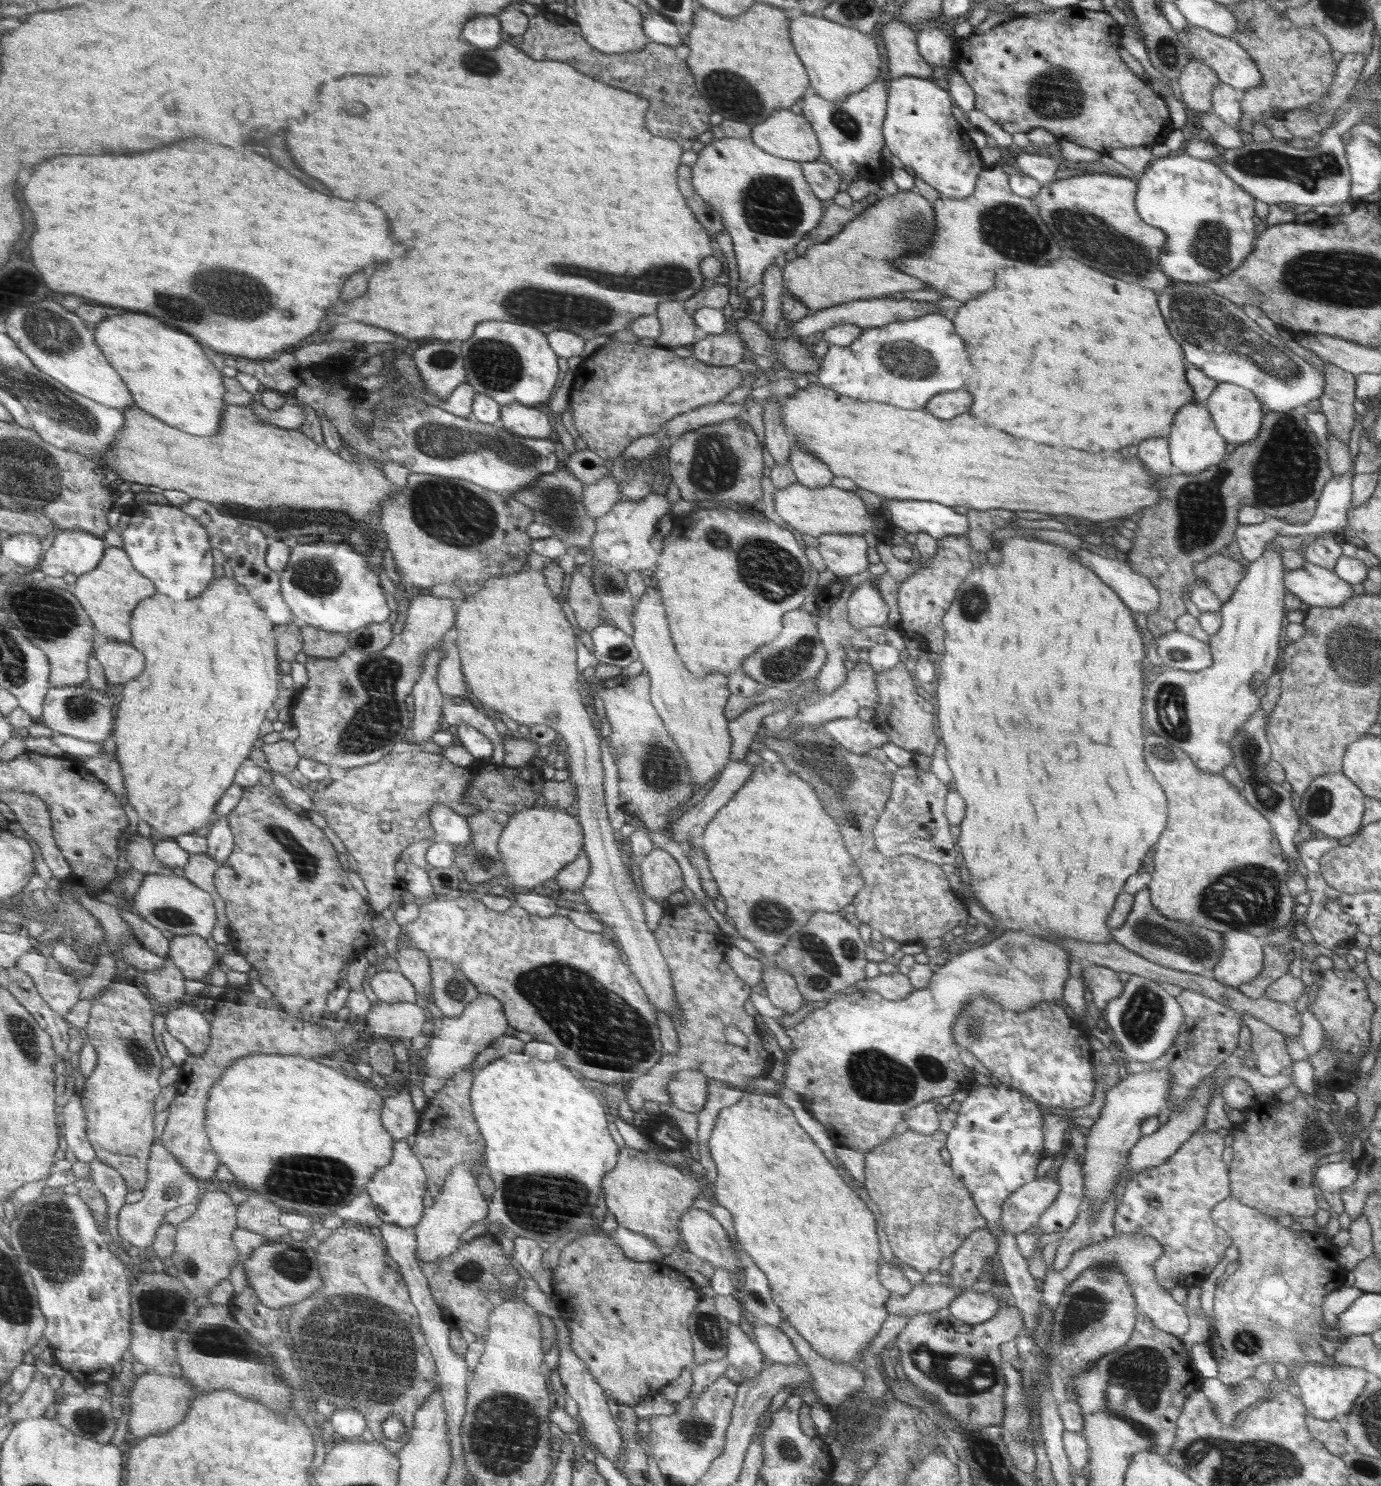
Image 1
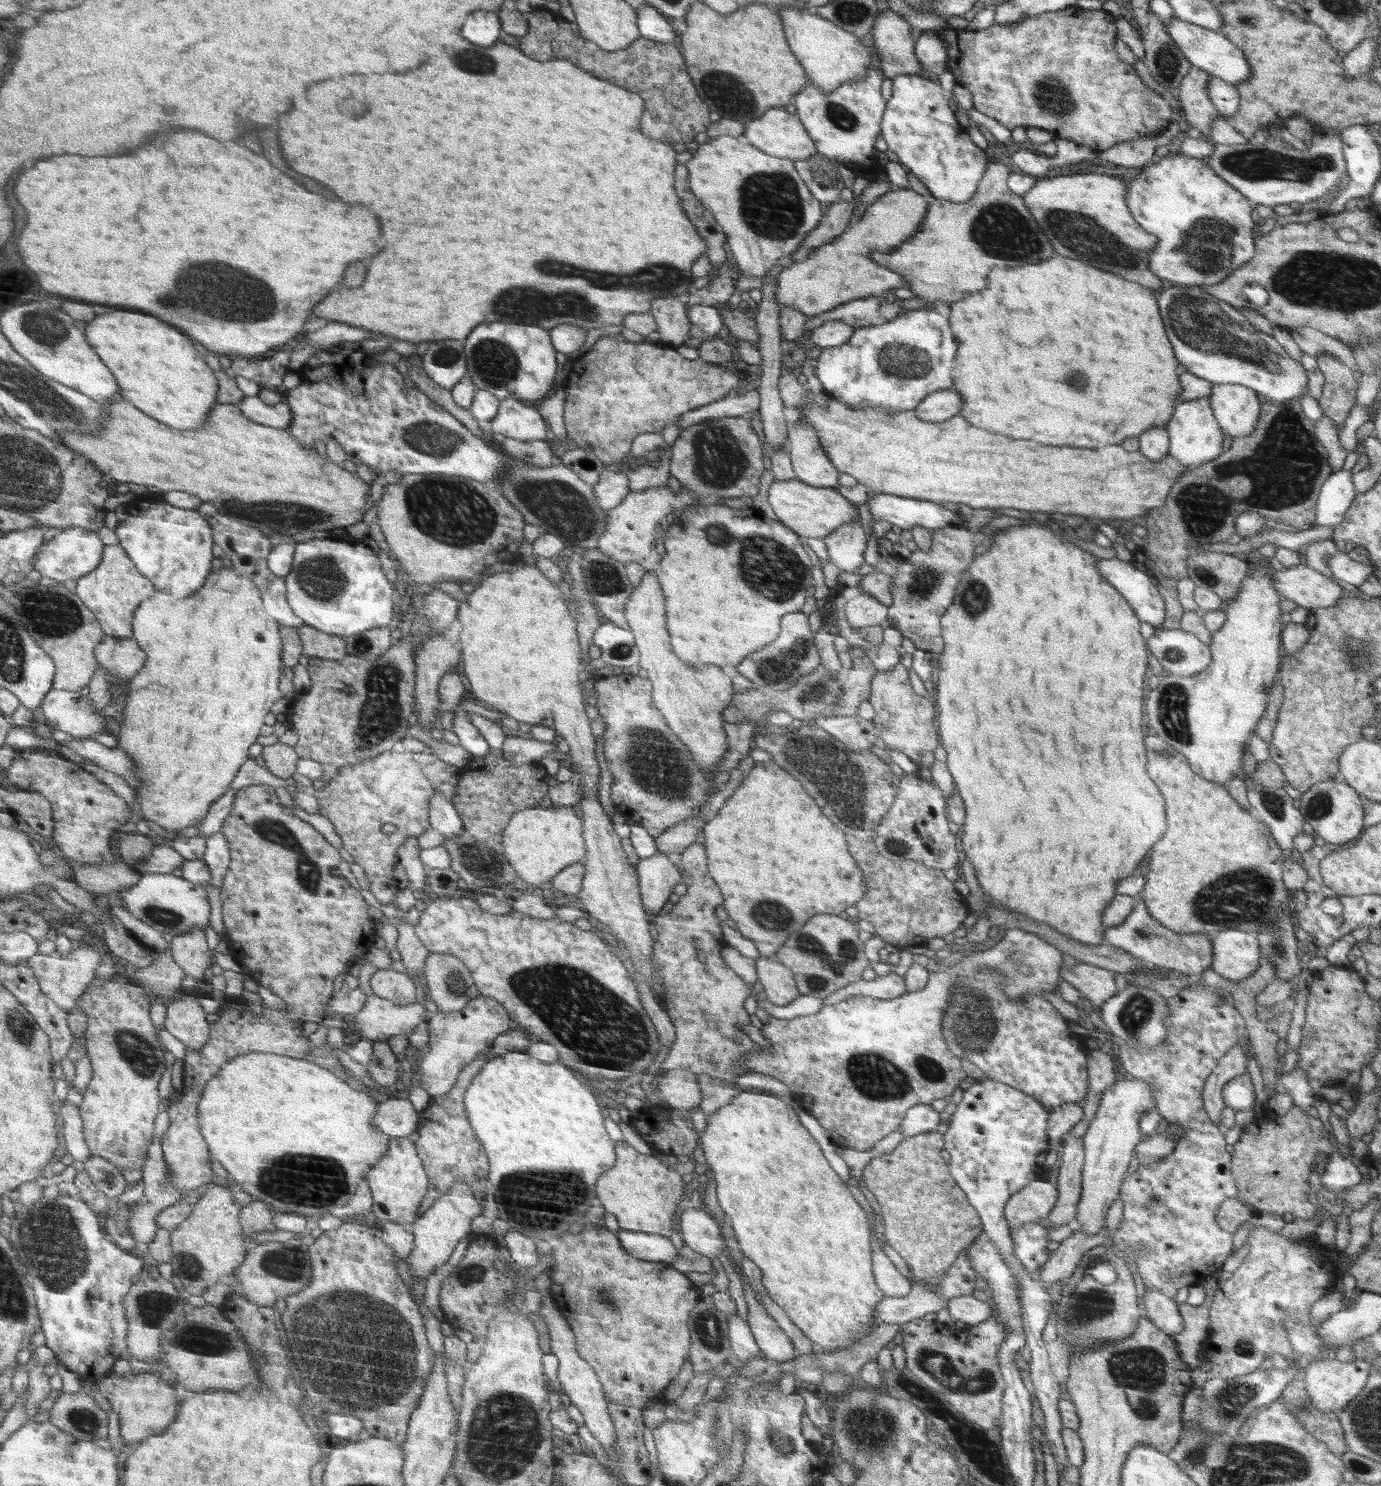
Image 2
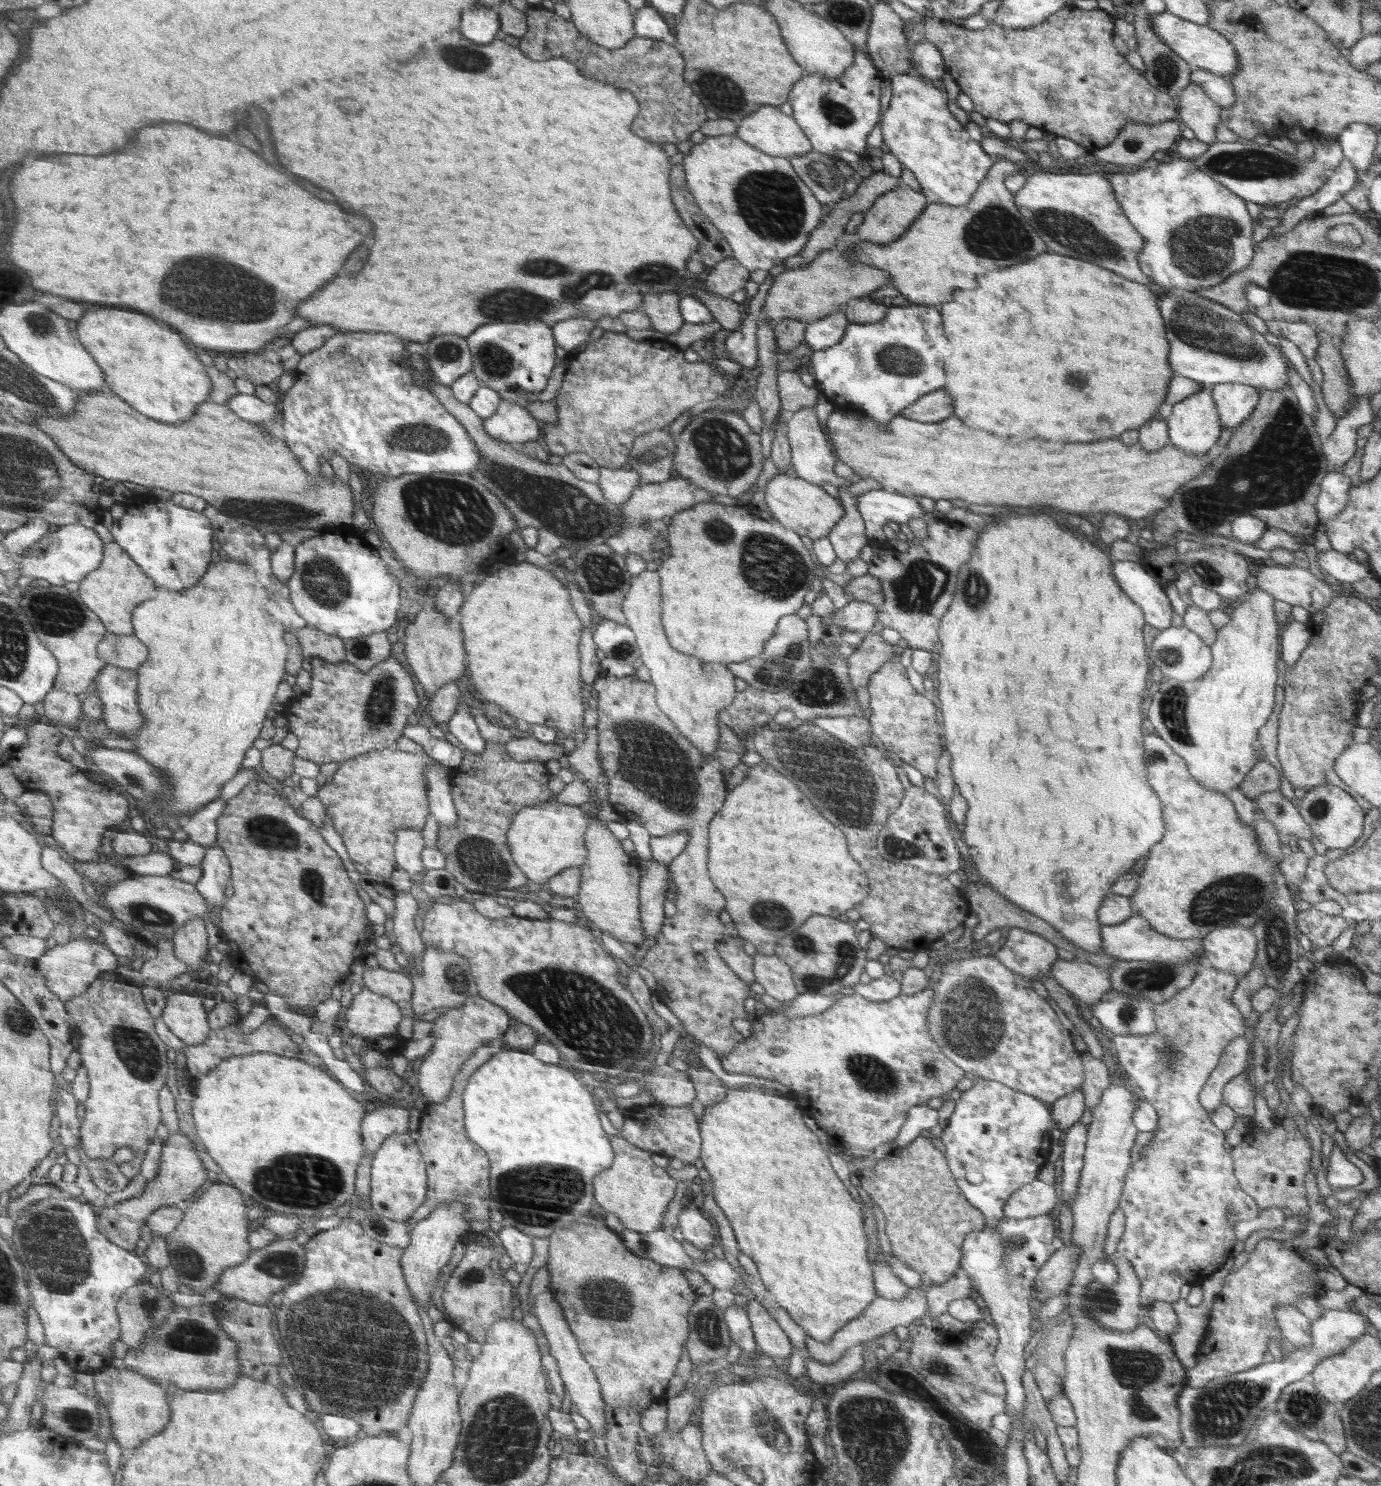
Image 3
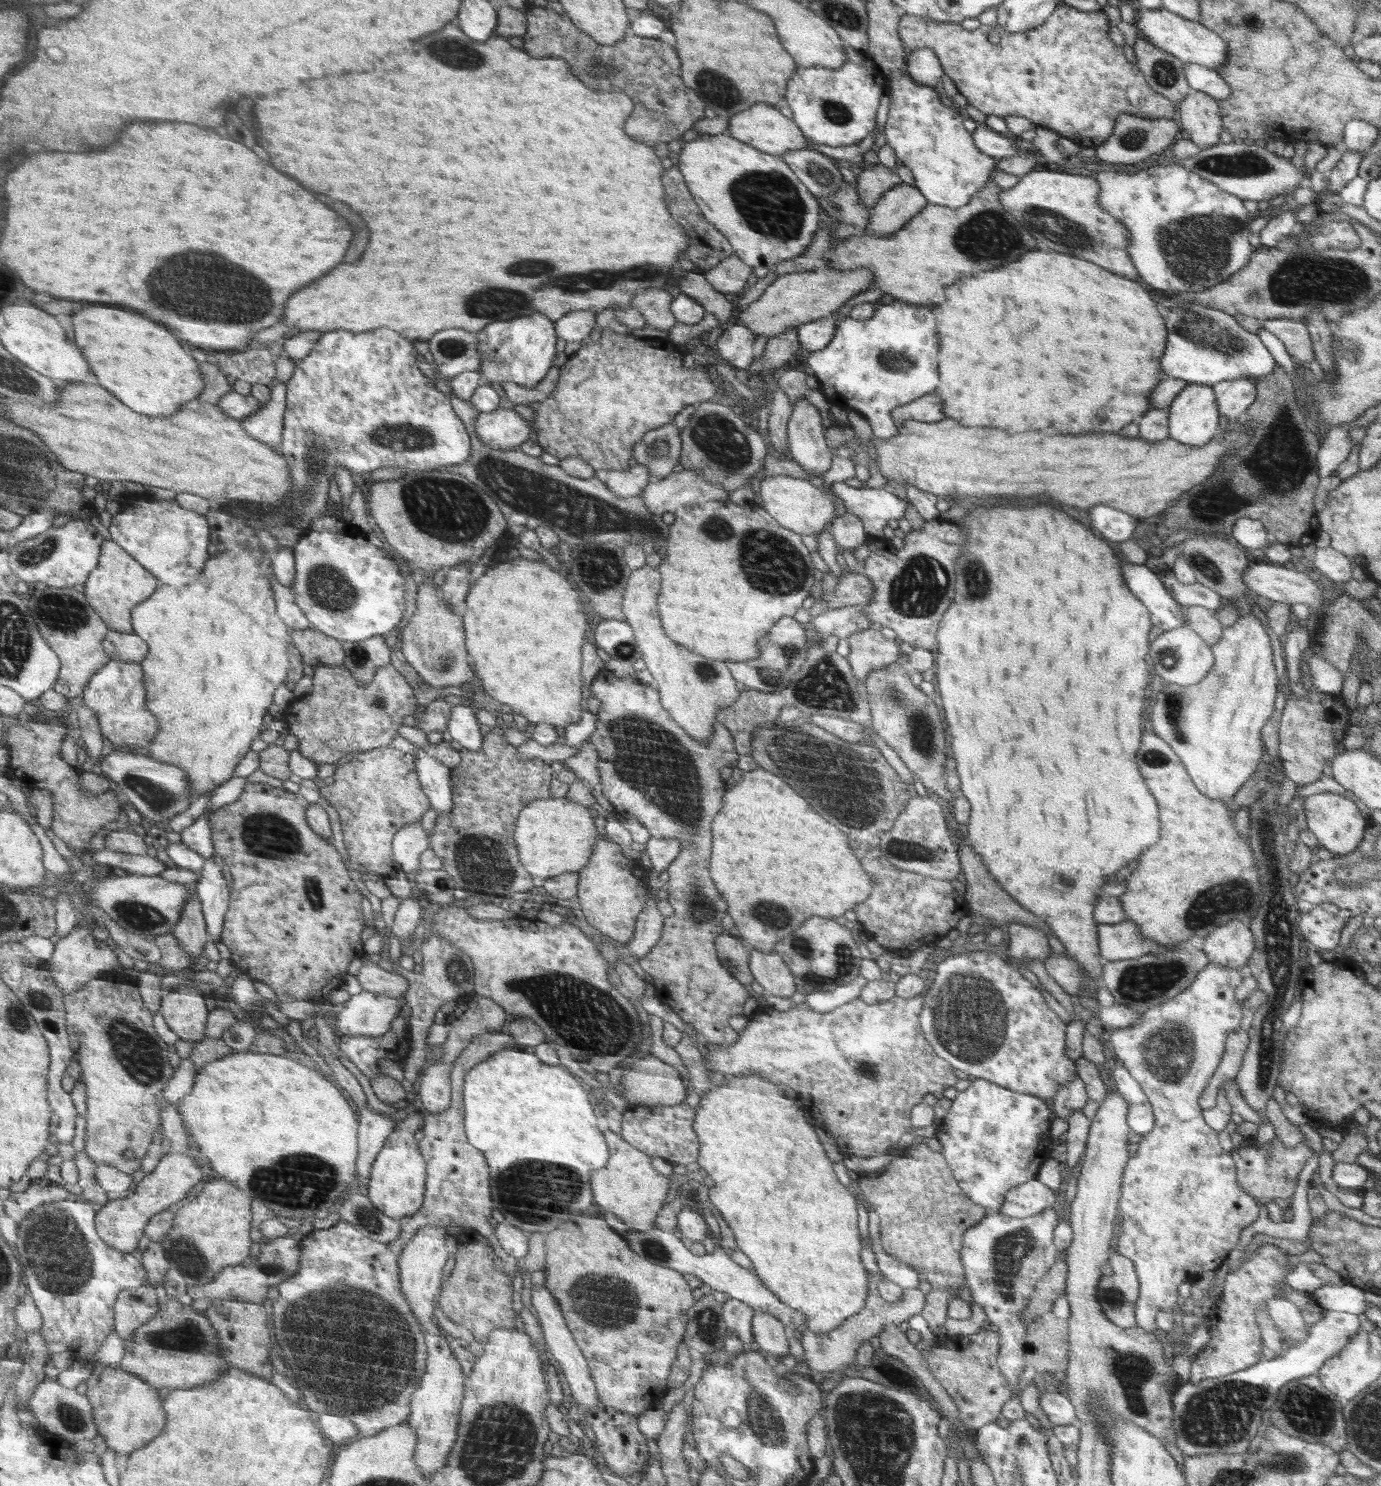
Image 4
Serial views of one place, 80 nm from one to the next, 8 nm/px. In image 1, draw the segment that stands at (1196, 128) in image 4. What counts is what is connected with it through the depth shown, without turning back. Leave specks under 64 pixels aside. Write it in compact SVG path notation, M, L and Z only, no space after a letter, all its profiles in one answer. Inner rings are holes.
M1195 58L1182 70L1178 77L1180 92L1182 92L1182 102L1187 111L1200 117L1201 113L1211 111L1212 90L1220 84L1216 72L1203 62L1198 62Z

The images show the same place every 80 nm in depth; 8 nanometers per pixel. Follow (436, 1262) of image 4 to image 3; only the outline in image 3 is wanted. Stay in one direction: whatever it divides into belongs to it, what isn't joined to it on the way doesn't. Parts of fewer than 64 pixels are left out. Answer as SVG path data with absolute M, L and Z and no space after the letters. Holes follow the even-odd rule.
M453 1200L451 1204L437 1206L437 1209L428 1218L417 1222L410 1229L412 1238L404 1250L402 1270L405 1271L406 1283L413 1292L414 1302L418 1303L418 1306L422 1306L424 1311L431 1302L432 1290L436 1289L438 1272L448 1264L454 1244L468 1230L468 1224L462 1218L462 1212L465 1212L466 1208L468 1206L465 1206L463 1200Z

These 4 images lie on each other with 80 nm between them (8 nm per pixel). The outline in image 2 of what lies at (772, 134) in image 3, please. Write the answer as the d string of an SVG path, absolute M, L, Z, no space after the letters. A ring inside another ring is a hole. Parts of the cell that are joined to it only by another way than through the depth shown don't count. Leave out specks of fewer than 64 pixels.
M784 107L772 108L745 124L743 135L766 154L804 160L817 153L816 142L809 137L804 123Z

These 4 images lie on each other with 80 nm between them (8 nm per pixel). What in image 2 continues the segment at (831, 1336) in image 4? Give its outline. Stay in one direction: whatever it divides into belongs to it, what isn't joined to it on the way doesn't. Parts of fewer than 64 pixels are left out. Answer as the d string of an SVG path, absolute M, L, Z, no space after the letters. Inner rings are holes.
M937 1282L920 1287L918 1283L911 1286L906 1296L884 1297L876 1304L874 1321L876 1327L886 1324L904 1325L915 1319L937 1314L948 1306L948 1298L937 1296Z

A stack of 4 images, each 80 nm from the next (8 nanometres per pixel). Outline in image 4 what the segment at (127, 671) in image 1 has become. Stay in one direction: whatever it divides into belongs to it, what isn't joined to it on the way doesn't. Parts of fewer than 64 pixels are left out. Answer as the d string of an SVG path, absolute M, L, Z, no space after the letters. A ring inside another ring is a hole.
M111 629L105 640L105 649L113 660L143 663L150 654L151 646L138 633L125 633Z

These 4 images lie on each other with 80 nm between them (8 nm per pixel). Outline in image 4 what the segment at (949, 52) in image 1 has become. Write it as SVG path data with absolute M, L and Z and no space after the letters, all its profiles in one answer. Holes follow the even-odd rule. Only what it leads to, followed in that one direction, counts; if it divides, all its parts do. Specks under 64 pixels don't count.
M916 48L910 52L906 61L908 76L914 83L928 86L942 94L942 102L953 106L952 97L946 94L941 81L944 76L939 58L929 48Z

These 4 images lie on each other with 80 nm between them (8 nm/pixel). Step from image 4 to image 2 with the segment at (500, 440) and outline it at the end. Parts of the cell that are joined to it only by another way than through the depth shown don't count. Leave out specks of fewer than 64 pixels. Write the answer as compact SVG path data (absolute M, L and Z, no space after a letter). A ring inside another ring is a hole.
M514 396L501 400L497 417L486 426L491 432L522 441L546 439L549 429L536 407L525 406Z

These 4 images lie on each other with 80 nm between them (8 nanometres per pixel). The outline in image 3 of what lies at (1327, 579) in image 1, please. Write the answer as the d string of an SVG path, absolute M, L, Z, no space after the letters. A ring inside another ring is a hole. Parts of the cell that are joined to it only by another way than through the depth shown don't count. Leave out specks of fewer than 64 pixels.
M1255 564L1251 583L1257 585L1257 588L1265 590L1275 600L1306 608L1310 615L1328 606L1334 598L1332 588L1326 581L1318 579L1310 573L1309 569L1294 565L1266 566Z

